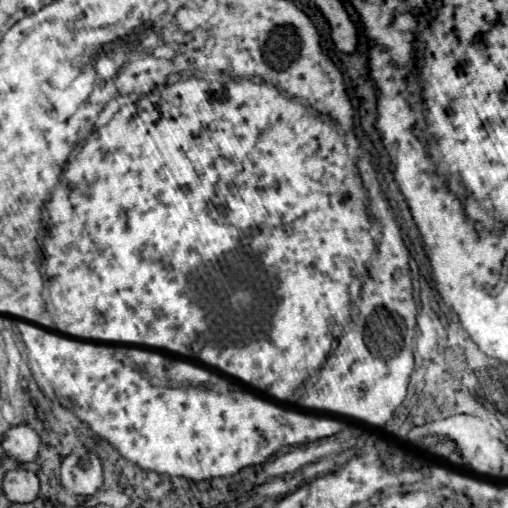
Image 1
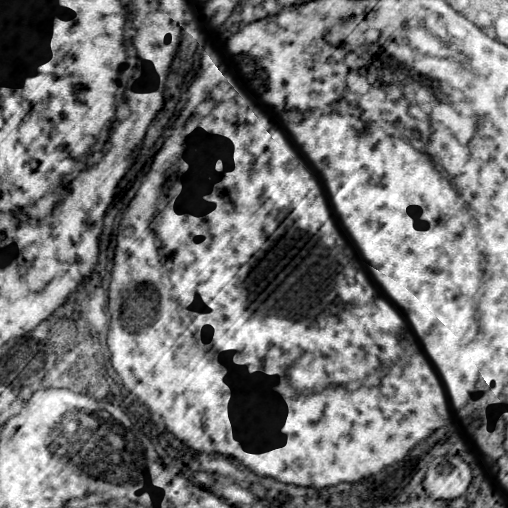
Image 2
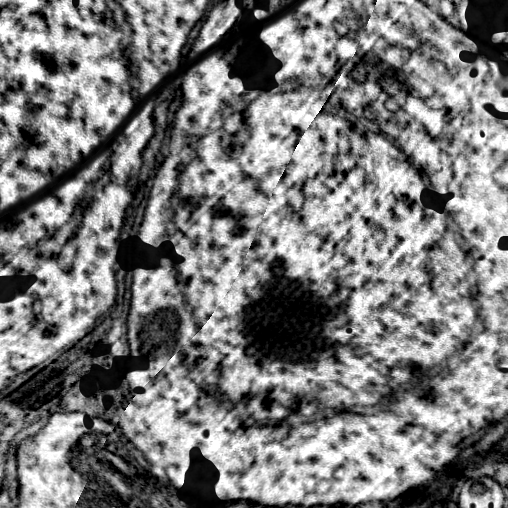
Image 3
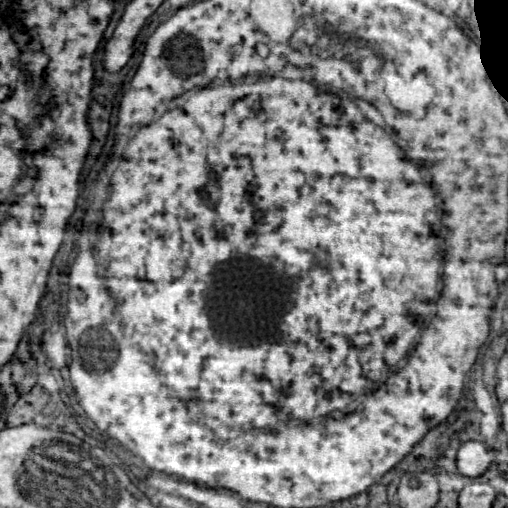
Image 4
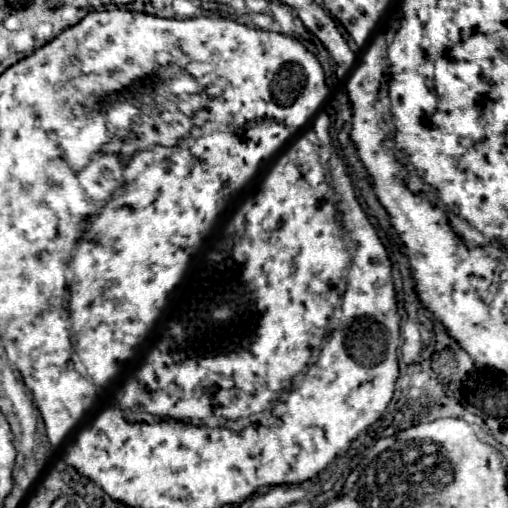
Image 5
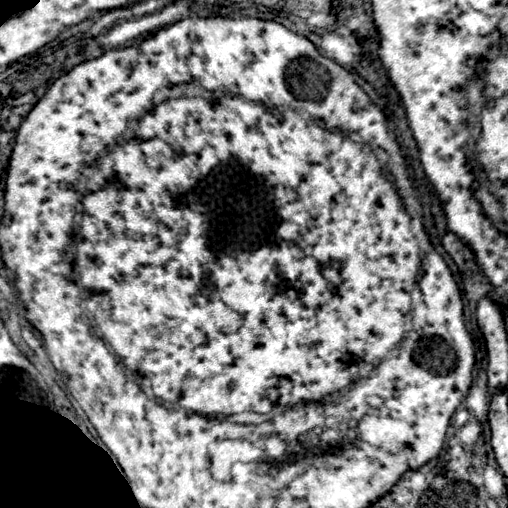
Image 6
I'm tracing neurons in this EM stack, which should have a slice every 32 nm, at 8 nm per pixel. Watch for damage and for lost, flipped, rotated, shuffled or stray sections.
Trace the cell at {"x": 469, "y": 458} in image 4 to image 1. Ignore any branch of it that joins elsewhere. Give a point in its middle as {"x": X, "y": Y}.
{"x": 22, "y": 443}

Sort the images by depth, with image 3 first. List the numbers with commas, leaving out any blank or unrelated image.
3, 2, 5, 1, 6, 4

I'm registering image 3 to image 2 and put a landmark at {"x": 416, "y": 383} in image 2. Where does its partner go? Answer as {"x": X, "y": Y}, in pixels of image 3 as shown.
{"x": 438, "y": 409}

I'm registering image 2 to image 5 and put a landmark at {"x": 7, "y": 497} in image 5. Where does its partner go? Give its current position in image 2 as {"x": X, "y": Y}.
{"x": 506, "y": 457}

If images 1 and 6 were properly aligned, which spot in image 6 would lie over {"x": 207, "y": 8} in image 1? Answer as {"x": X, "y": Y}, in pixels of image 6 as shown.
{"x": 397, "y": 427}

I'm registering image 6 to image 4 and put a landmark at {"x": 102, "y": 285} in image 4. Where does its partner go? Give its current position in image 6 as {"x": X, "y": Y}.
{"x": 348, "y": 127}

